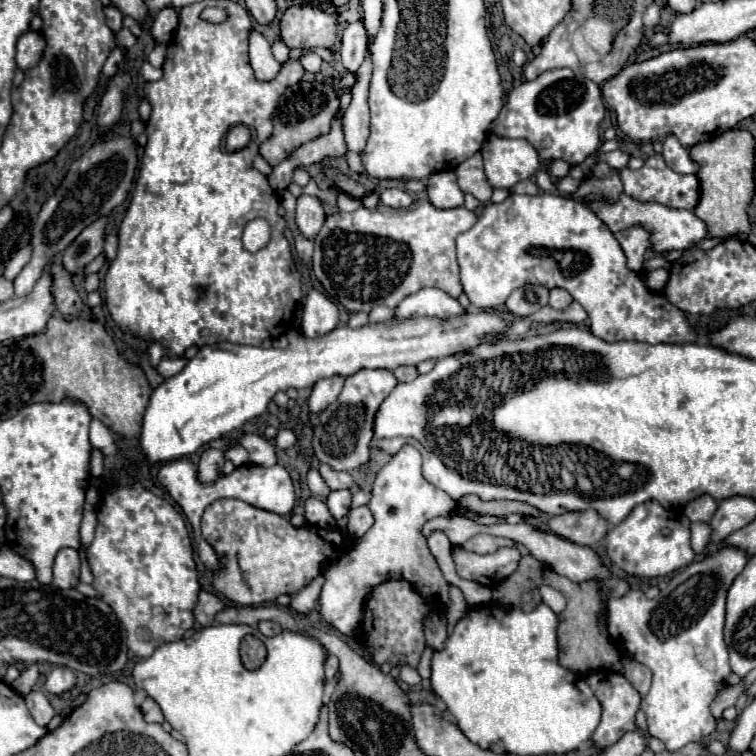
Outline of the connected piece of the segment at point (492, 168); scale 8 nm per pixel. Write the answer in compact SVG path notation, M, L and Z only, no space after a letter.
M490 133L480 153L490 185L502 189L512 189L518 181L532 177L540 165L538 153L526 139L502 139Z

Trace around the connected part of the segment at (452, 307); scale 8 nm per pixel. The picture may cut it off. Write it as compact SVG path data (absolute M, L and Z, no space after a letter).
M424 287L422 291L408 295L398 307L396 307L396 317L452 317L460 315L464 309L456 299L446 295L442 289L434 287Z

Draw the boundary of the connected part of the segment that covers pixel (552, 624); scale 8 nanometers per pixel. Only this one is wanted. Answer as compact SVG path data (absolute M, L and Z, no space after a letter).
M544 603L530 613L520 607L474 607L456 623L454 633L446 639L444 651L434 653L430 677L432 689L446 703L448 711L456 717L458 727L472 743L494 753L550 755L574 751L580 743L590 739L600 723L602 709L588 683L558 663L556 625L556 613Z

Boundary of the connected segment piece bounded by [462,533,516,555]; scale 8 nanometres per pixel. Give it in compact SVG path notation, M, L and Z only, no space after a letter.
M474 535L470 541L466 541L462 547L466 551L474 551L478 555L488 555L488 553L494 553L498 551L498 547L514 547L516 543L510 541L510 539L502 539L502 537L492 537L492 535Z

